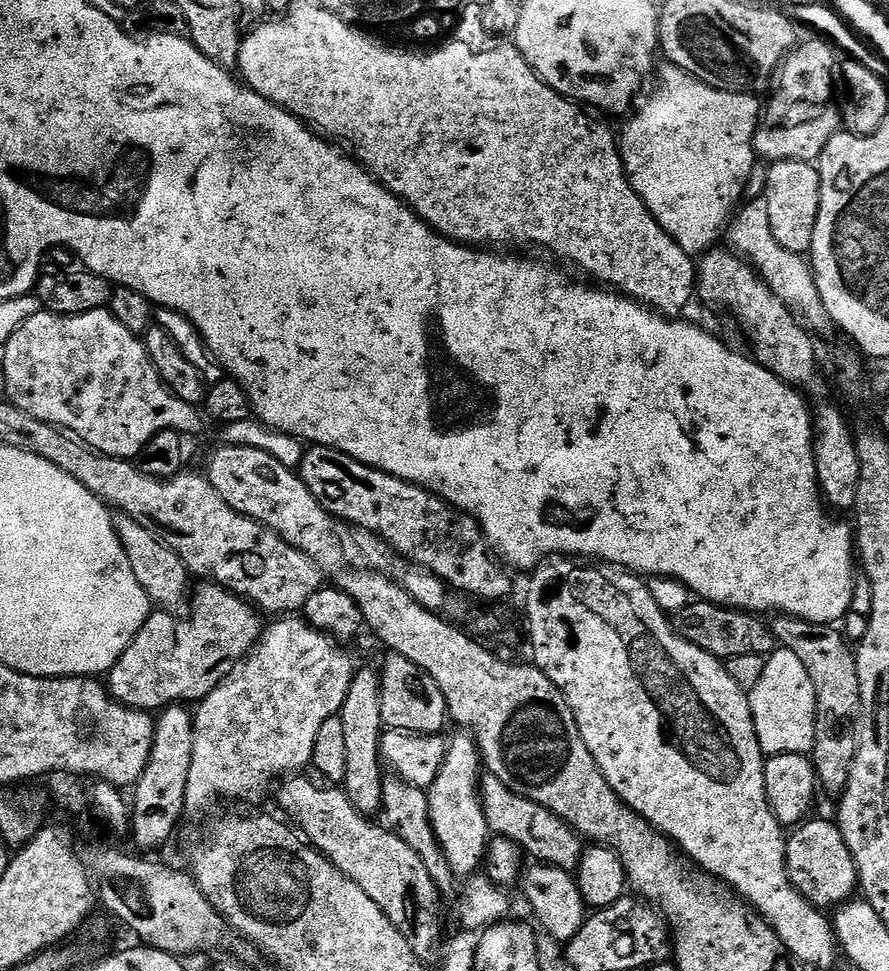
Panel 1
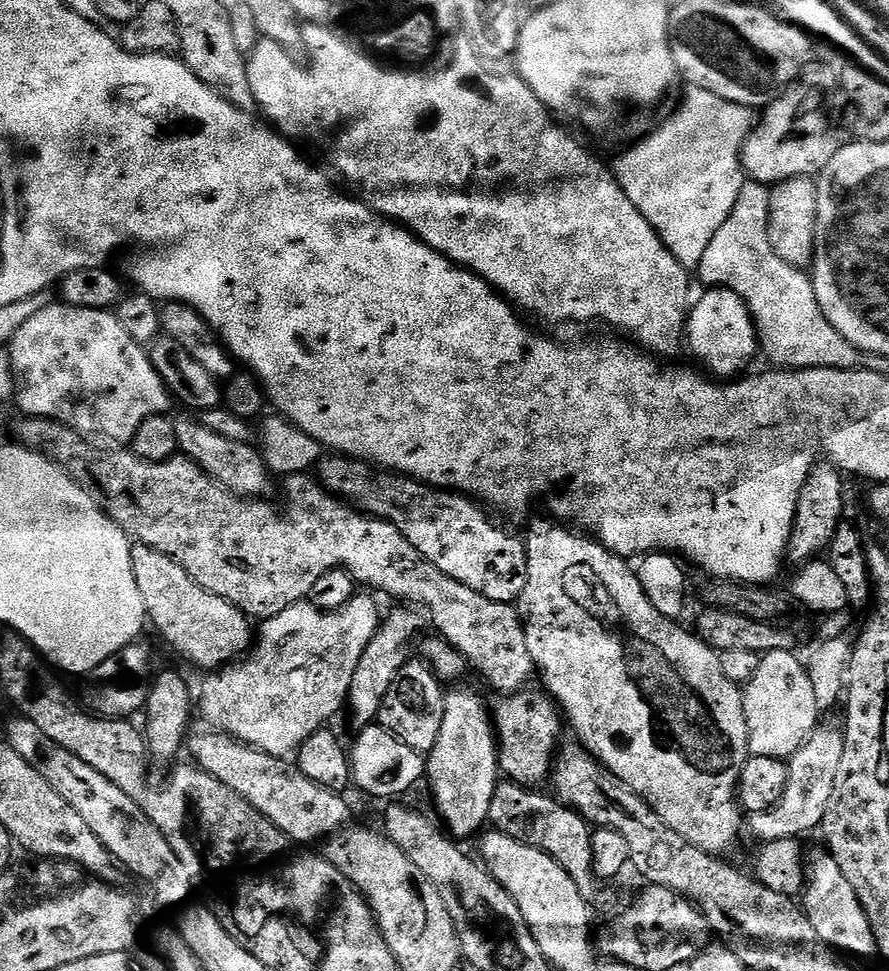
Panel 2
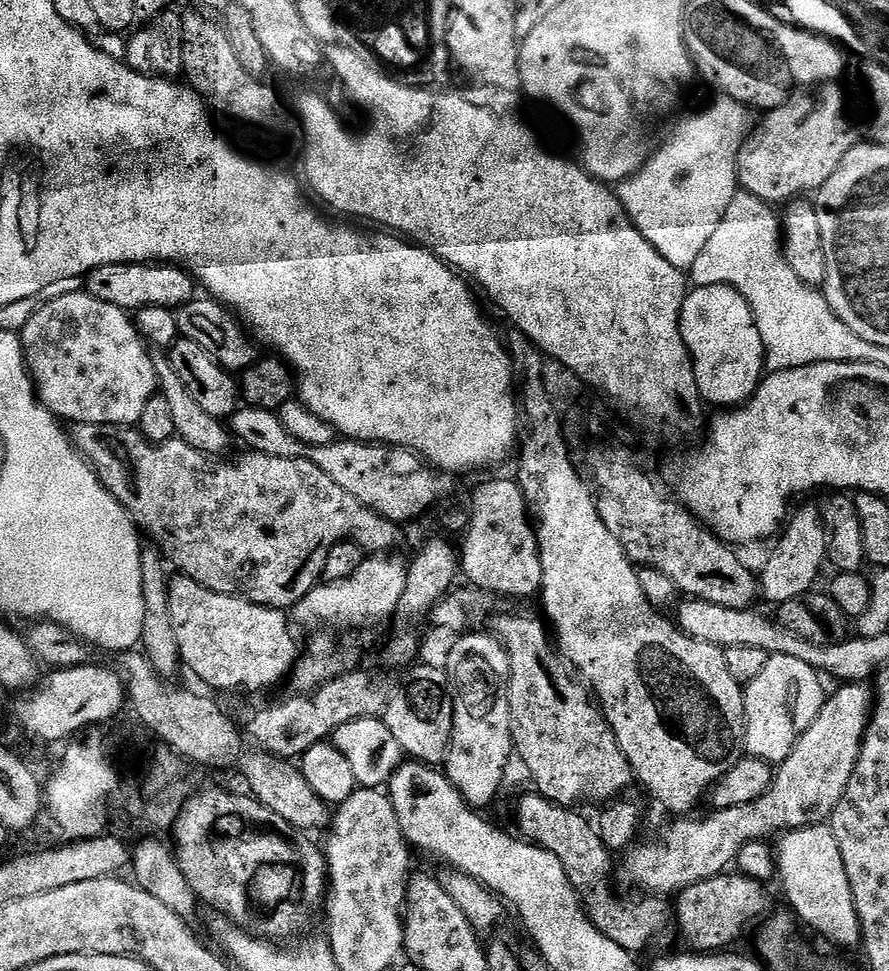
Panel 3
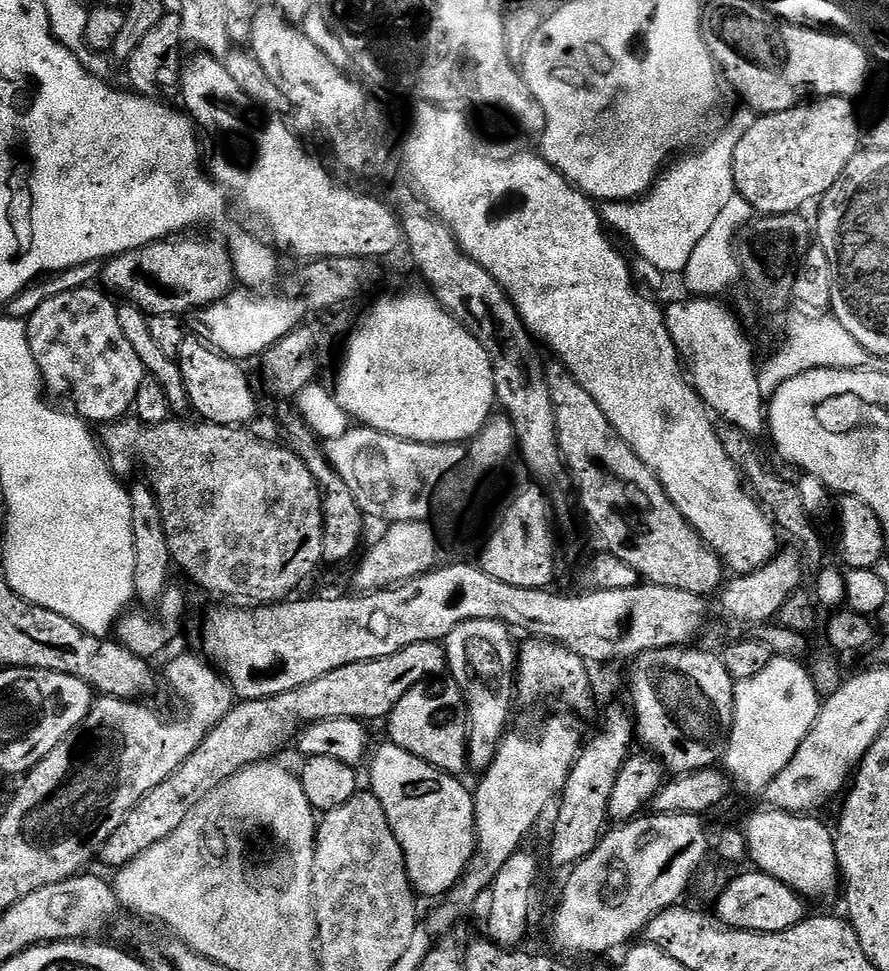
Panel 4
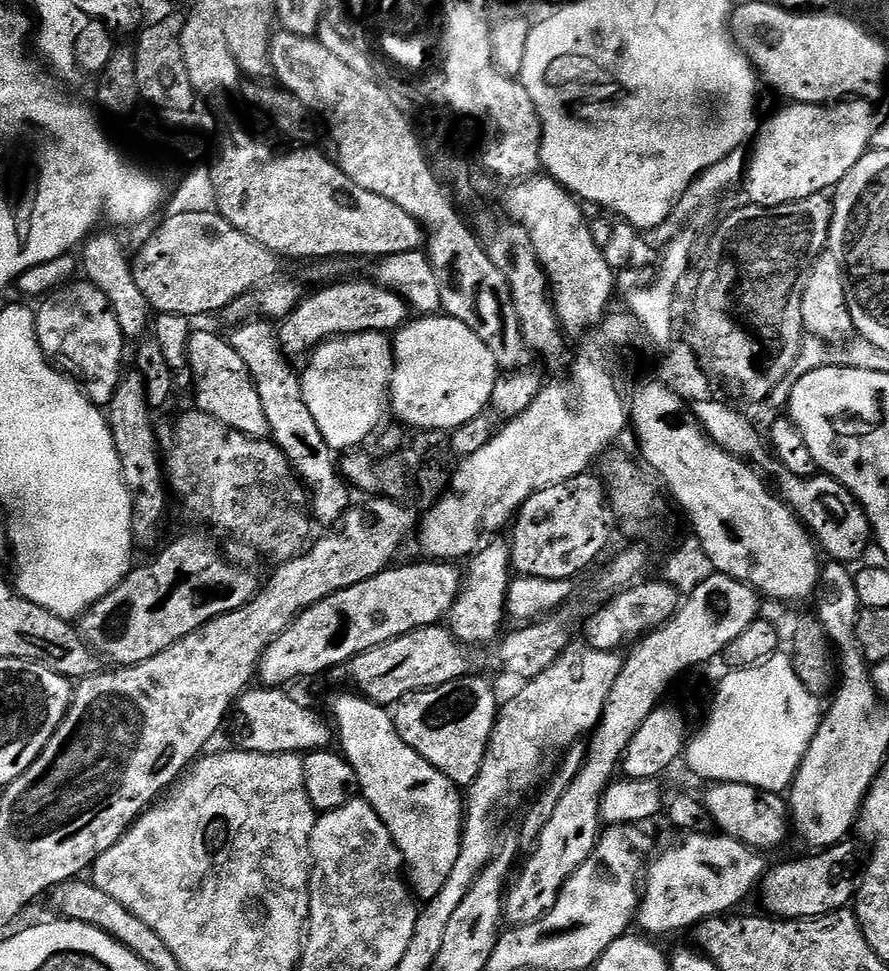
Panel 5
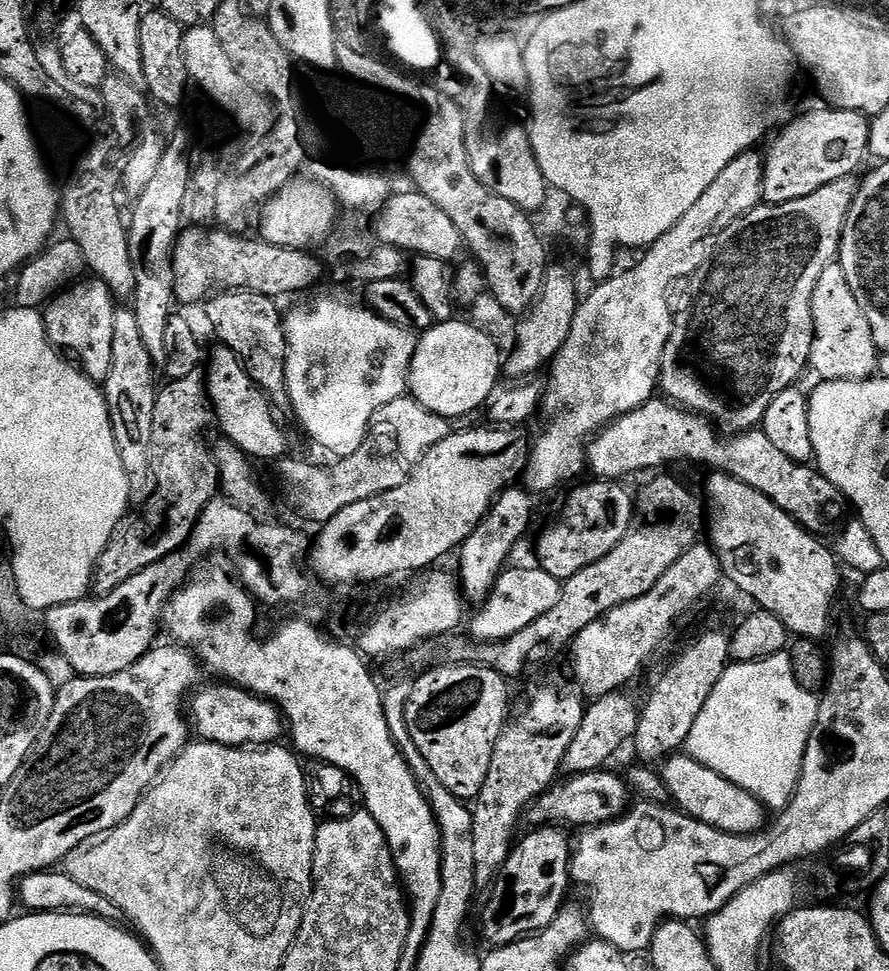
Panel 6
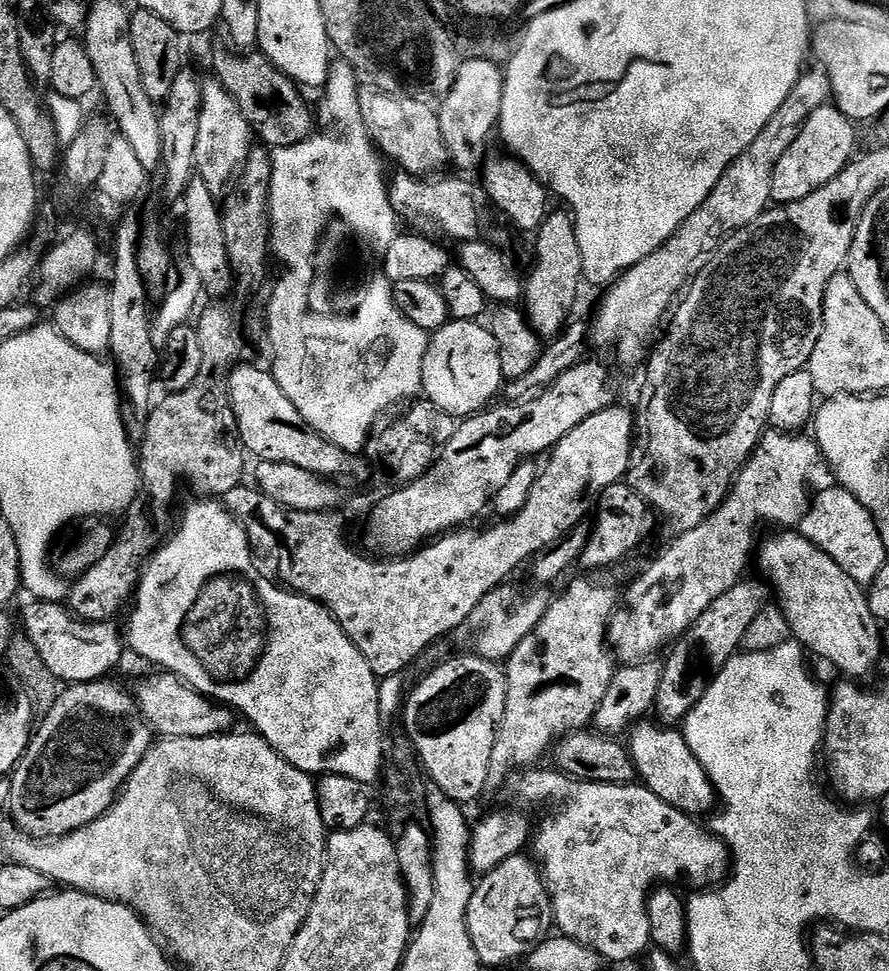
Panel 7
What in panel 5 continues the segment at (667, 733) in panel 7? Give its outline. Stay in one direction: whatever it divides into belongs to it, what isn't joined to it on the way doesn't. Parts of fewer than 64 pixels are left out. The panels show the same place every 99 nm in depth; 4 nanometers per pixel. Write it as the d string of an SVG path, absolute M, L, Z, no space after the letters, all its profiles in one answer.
M716 782L711 785L708 793L702 796L713 825L723 835L733 836L749 848L765 850L776 848L790 836L790 804L779 792L764 792L749 784L730 784Z

